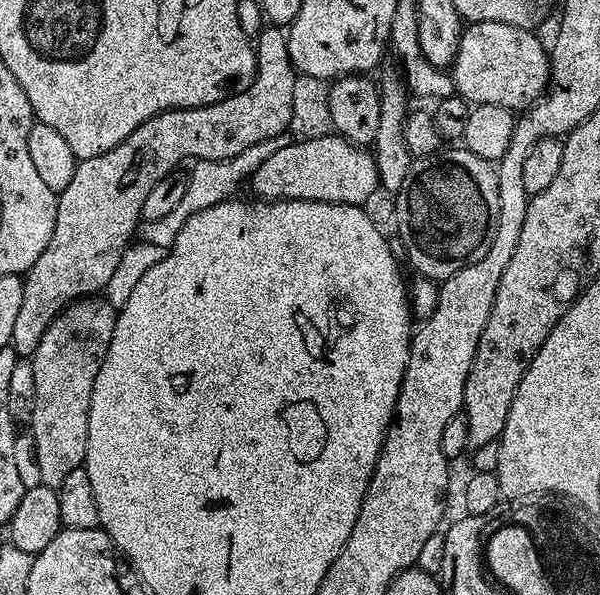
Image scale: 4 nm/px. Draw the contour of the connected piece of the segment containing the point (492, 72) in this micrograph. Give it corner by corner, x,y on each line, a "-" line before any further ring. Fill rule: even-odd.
474,21
466,24
451,66
454,90
473,105
494,105
514,111
528,109
545,96
551,84
551,53
537,35
534,30
520,29
511,23

